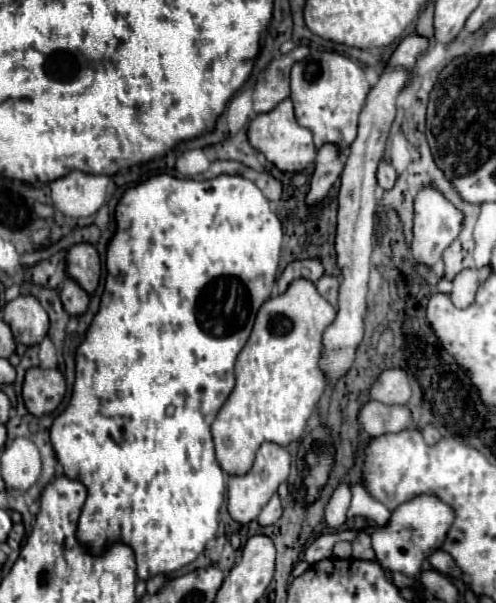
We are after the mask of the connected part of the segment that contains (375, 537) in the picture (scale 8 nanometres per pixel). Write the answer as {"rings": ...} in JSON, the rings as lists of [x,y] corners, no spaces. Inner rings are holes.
{"rings":[[[414,497],[408,503],[402,503],[390,517],[386,527],[380,527],[372,533],[372,549],[376,553],[376,563],[386,571],[398,571],[408,577],[420,573],[420,563],[424,557],[442,547],[446,533],[454,521],[454,511],[438,501],[438,497]]]}

